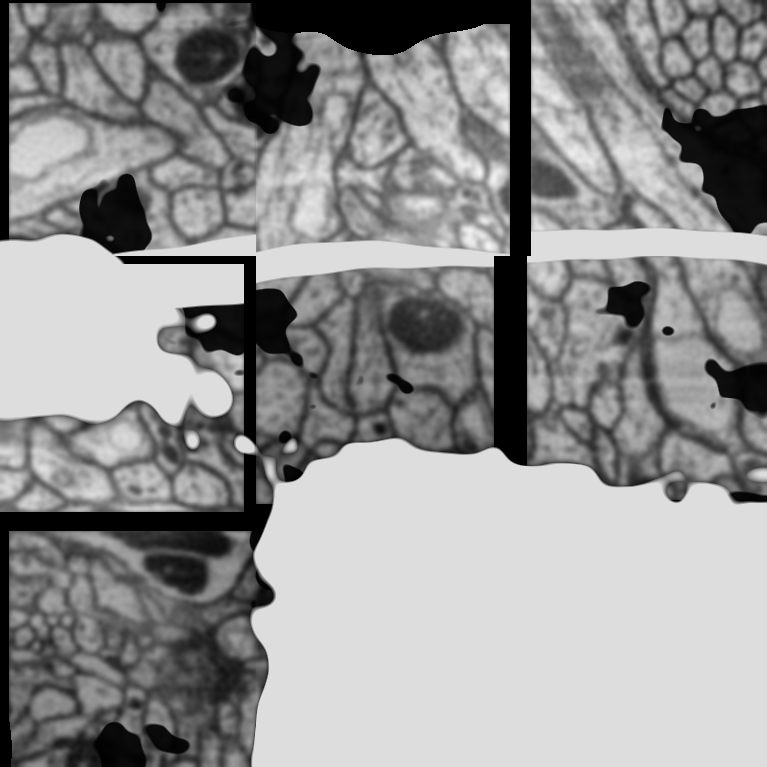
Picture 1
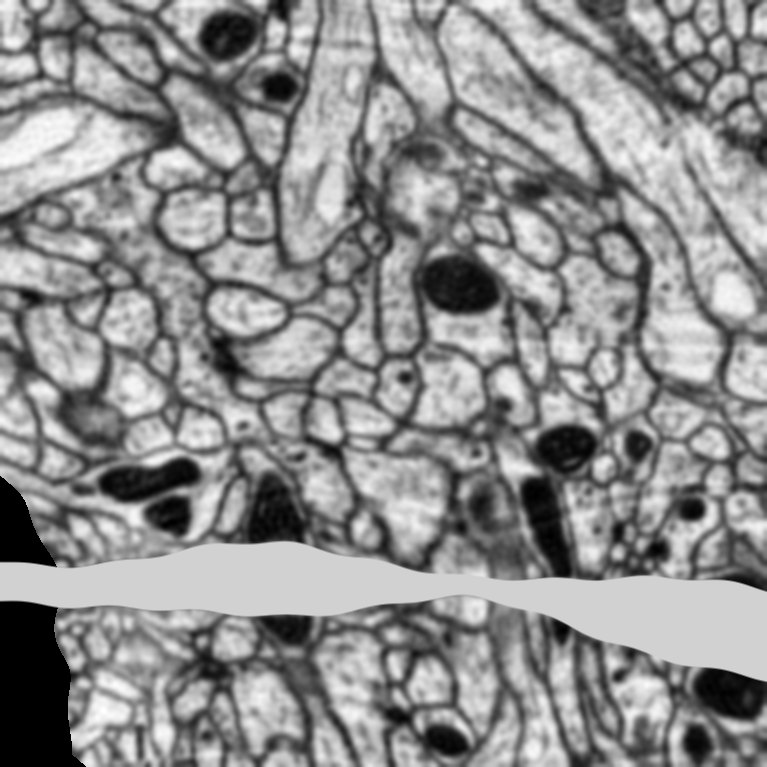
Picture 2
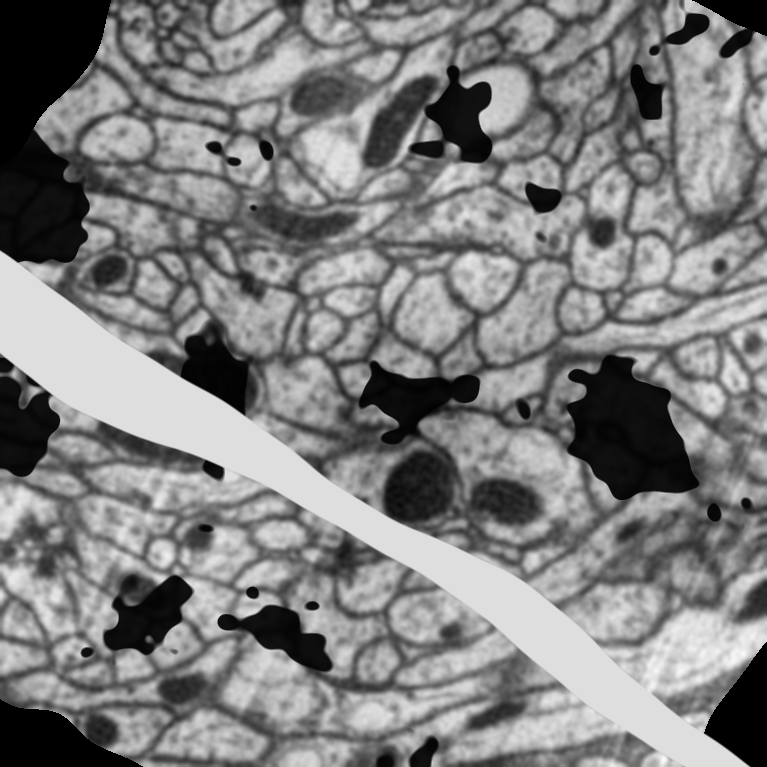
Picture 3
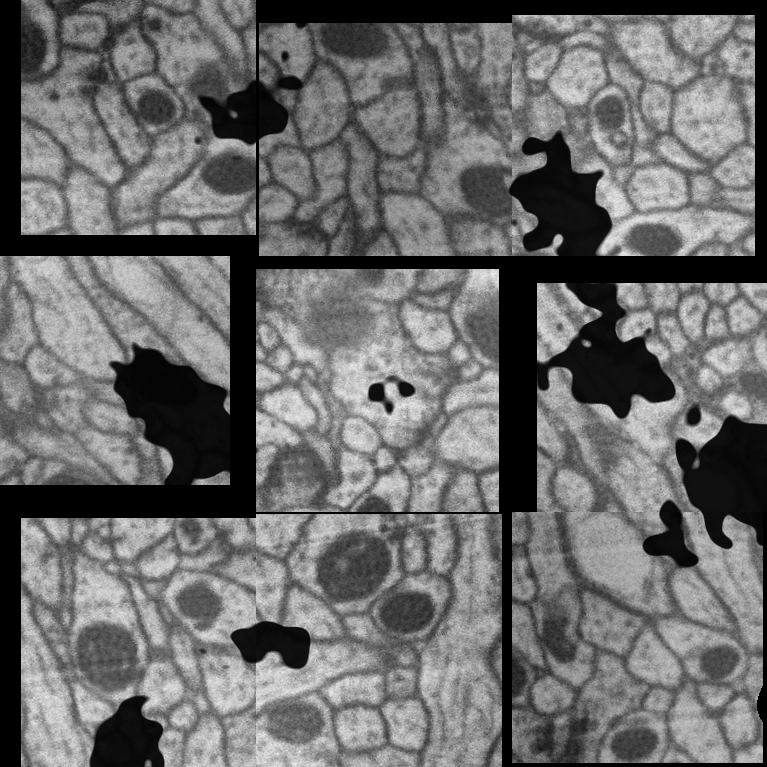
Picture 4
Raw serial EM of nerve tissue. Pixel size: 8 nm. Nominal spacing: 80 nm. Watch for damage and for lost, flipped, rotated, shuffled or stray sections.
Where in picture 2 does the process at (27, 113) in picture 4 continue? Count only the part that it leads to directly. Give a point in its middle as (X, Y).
(349, 667)

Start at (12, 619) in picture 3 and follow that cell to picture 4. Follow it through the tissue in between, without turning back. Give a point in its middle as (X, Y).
(160, 562)

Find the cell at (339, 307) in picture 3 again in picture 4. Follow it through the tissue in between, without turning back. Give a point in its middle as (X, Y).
(274, 204)

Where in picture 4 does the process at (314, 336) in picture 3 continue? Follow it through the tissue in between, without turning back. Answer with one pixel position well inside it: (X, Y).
(291, 167)

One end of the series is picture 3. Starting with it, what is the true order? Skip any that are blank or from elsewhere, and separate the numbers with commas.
3, 2, 1, 4

